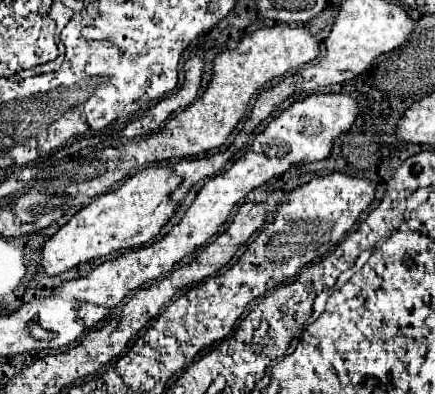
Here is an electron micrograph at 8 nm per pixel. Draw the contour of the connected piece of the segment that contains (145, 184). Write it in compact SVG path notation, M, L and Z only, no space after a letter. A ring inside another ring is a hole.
M147 167L129 177L117 191L93 199L45 243L41 251L45 273L53 277L71 267L77 267L79 263L87 263L115 251L127 251L149 243L175 215L179 201L169 199L169 195L181 185L181 181L183 177L177 175L171 167Z

